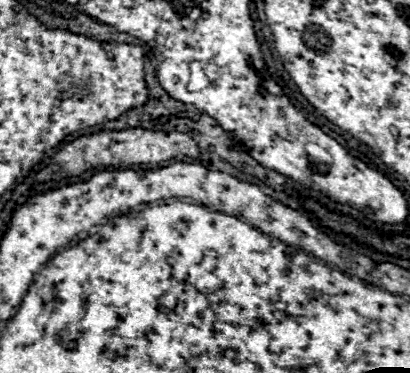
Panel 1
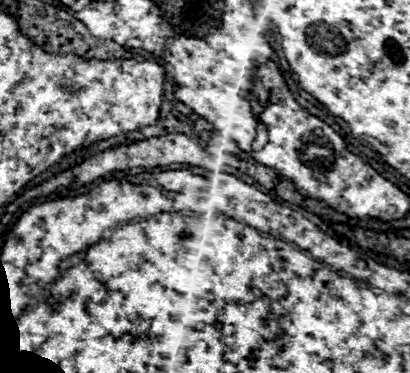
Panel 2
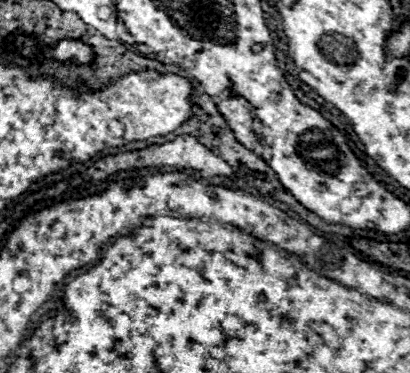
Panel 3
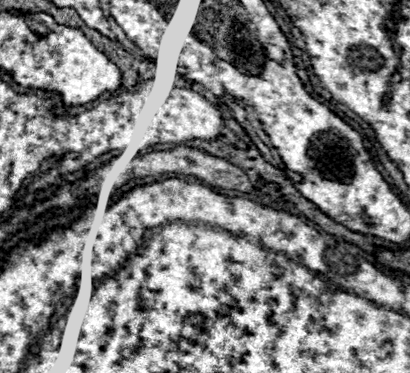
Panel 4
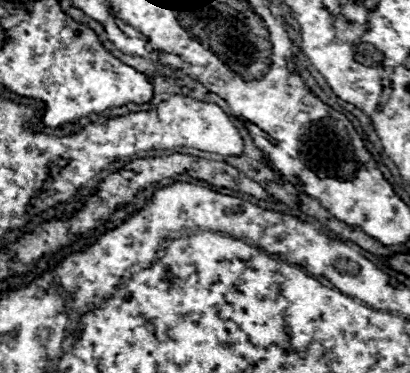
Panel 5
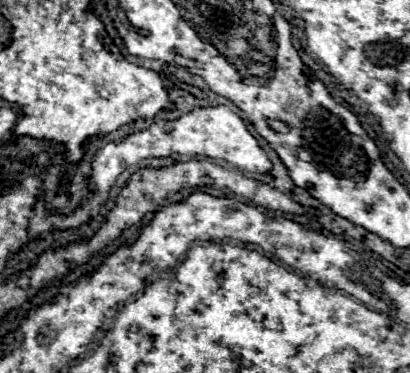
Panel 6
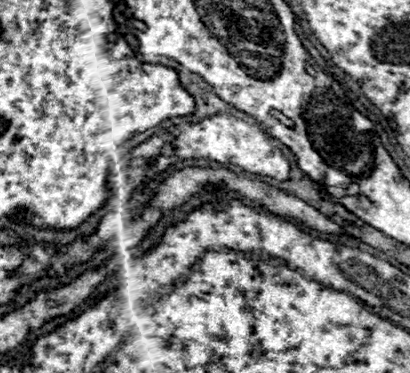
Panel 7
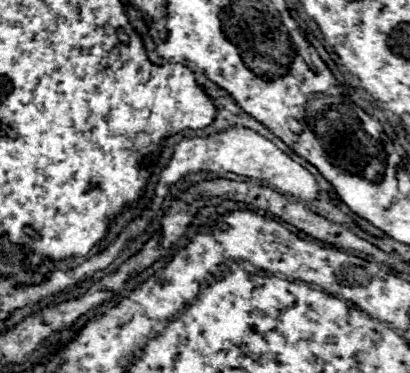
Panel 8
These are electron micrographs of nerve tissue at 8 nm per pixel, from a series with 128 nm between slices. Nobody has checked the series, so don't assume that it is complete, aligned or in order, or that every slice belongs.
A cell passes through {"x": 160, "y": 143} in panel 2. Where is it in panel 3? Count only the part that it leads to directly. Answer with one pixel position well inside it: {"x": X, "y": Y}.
{"x": 187, "y": 152}

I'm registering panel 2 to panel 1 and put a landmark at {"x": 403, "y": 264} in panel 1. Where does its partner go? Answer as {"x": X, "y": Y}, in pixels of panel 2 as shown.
{"x": 404, "y": 260}

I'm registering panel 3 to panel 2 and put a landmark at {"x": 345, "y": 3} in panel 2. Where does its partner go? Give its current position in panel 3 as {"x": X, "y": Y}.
{"x": 344, "y": 7}

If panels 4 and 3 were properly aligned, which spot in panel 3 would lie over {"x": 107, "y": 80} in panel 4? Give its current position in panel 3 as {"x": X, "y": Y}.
{"x": 114, "y": 83}

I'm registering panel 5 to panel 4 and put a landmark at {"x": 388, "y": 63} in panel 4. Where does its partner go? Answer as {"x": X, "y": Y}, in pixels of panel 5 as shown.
{"x": 376, "y": 58}

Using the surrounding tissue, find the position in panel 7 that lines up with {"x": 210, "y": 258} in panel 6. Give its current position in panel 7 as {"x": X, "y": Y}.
{"x": 209, "y": 254}

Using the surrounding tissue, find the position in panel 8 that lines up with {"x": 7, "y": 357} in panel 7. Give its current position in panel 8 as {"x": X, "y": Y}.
{"x": 6, "y": 353}

